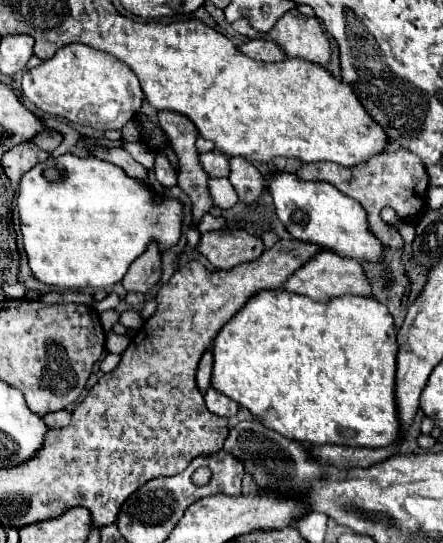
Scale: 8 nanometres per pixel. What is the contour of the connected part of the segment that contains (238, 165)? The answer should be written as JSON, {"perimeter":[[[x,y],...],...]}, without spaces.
{"perimeter":[[[239,156],[231,158],[229,162],[231,162],[229,182],[233,184],[239,200],[245,204],[255,202],[263,194],[263,176],[251,162],[247,162]]]}

